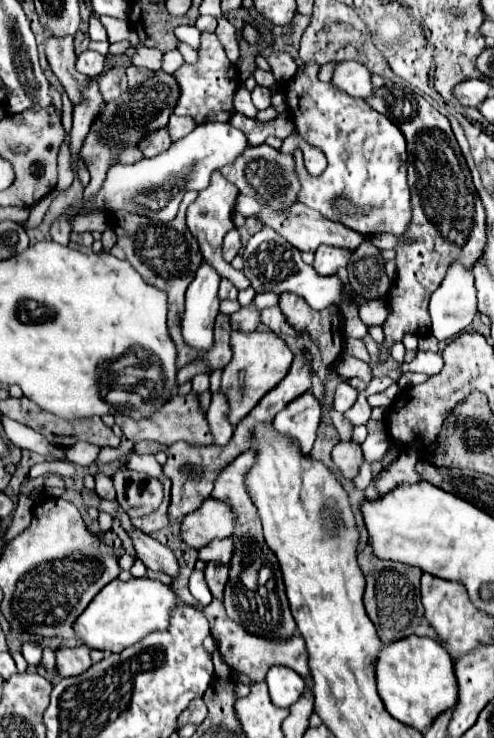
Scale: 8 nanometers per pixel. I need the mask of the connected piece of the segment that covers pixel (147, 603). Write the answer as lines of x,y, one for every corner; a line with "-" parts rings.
148,577
142,579
130,579
120,581
114,579
106,589
94,597
94,601
86,607
86,611
74,621
74,633
92,649
120,653
122,649
134,645
136,641
142,641
152,631
164,631
170,627
170,613
176,609
178,597
170,589
170,585
164,585
160,581
152,581

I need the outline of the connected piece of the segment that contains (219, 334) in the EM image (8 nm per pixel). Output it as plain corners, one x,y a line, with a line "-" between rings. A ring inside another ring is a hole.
220,315
216,317
216,325
214,325
214,345
204,351
204,359
208,361
208,365
214,369
222,369
230,363
232,359
232,351
230,351
230,317
228,315

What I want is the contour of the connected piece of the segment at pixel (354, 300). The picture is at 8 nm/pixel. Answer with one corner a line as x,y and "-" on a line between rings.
262,227
250,241
248,245
242,249
242,257
244,257
244,273
246,277
252,281
252,287
256,289
256,293
266,293
272,291
276,295
284,293
284,291
292,291
300,297
304,297
308,301
308,305
312,309
328,309
328,307
338,307
342,311
342,327
344,333
348,337
356,337
362,339
368,329
366,325
360,321
358,317
358,309
360,305
364,305
366,301
370,301
368,297
360,297
356,293
346,293
344,283
340,281
338,275
318,275
314,271
314,267
306,265
300,257
300,251
294,249
294,245
290,245
284,237
280,237
274,229
270,227

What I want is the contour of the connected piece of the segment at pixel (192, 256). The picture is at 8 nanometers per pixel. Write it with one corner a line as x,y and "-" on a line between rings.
196,191
186,193
186,197
180,203
180,211
178,211
176,219
170,221
170,225
154,225
154,221
144,219
144,217
134,217
130,213
112,215
116,225
126,229
128,235
118,237
118,243
114,245
114,249
110,253
114,253
118,259
130,261
130,265
142,275
142,279
146,279
150,285
168,293
168,329
170,329
170,335
172,335
172,339
178,347
178,361
176,361
178,369
182,369
190,361
200,359
200,355
196,355
194,347
190,347
182,339
182,333
180,333
180,321
182,321
182,313
184,313
184,295
186,295
186,289
188,289
190,281
194,279
194,273
196,273
198,265
202,263
198,243
190,235
190,231
186,227
186,221
184,221
184,213
186,213
188,205
196,199
196,195
198,195

